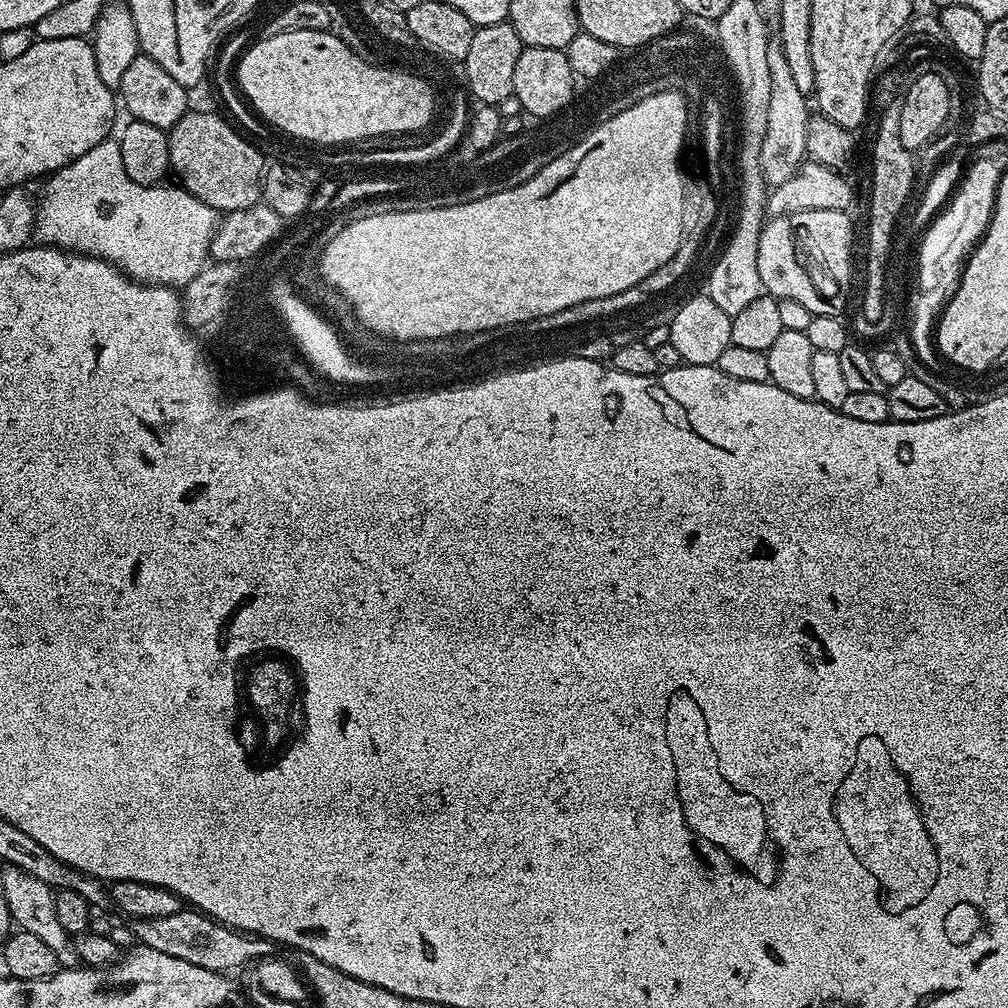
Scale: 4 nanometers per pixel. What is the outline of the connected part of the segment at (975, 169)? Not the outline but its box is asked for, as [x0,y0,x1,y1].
[918,154,1006,312]

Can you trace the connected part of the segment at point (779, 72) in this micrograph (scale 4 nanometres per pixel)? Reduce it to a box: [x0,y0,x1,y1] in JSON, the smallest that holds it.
[761,35,810,186]

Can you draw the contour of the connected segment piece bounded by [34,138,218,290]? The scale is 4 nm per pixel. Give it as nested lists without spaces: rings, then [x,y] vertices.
[[[109,138],[98,142],[94,150],[86,150],[82,158],[53,172],[45,184],[48,185],[44,188],[44,197],[36,204],[34,229],[35,239],[41,245],[96,256],[142,284],[162,284],[177,290],[183,289],[206,267],[208,247],[218,223],[216,209],[206,206],[206,202],[194,198],[194,194],[182,187],[171,188],[168,182],[134,182],[134,178],[126,174],[126,166],[122,166],[119,139]]]

